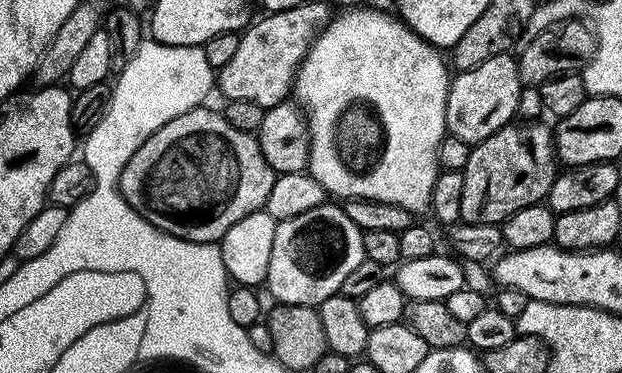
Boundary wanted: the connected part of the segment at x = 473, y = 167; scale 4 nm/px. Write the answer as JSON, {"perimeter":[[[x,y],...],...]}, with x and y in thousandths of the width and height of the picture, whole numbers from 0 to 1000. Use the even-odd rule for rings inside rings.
{"perimeter":[[[810,335],[796,362],[759,391],[756,426],[744,456],[746,598],[804,603],[841,555],[871,547],[899,461],[889,397],[889,346],[876,335]]]}

